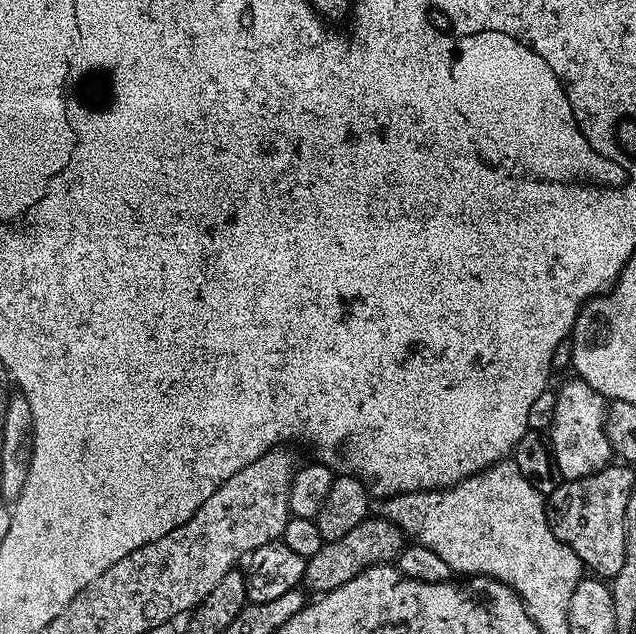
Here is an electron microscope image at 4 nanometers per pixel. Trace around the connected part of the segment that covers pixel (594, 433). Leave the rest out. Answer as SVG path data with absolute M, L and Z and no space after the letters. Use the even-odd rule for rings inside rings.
M572 380L556 390L554 417L547 430L547 444L552 450L556 472L567 481L595 475L615 457L605 430L606 398L596 393L587 382Z

